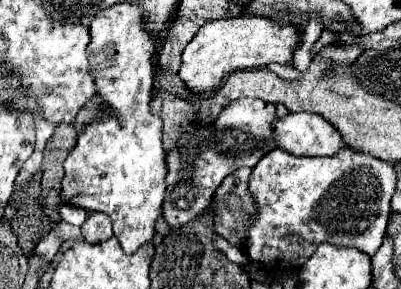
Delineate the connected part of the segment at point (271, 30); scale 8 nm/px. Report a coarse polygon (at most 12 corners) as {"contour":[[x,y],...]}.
{"contour":[[262,16],[204,24],[178,76],[194,94],[230,72],[294,64],[300,32]]}

